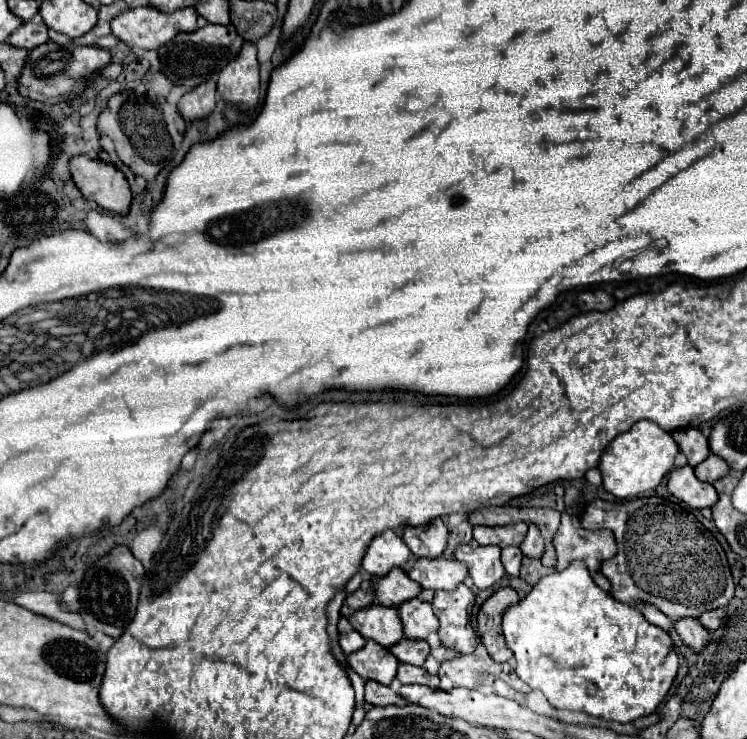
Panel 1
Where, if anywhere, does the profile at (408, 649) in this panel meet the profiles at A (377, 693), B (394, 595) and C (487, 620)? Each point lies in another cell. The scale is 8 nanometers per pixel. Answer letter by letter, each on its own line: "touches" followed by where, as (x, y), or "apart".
A: apart
B: apart
C: apart

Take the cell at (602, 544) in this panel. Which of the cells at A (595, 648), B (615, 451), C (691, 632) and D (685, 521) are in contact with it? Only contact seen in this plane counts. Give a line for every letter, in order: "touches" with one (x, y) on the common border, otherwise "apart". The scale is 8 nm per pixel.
A: touches (570, 562)
B: apart
C: apart
D: touches (597, 529)

